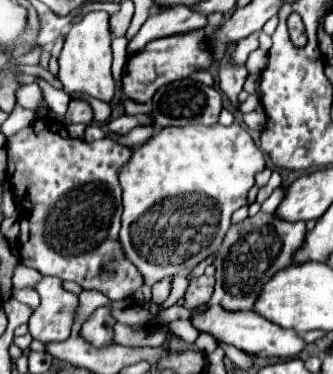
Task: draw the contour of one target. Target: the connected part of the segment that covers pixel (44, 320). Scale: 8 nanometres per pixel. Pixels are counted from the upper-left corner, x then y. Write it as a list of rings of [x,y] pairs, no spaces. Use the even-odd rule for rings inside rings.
[[[41,277],[41,281],[35,285],[41,302],[29,319],[28,330],[33,339],[44,344],[65,341],[69,337],[73,325],[71,313],[79,305],[77,295],[65,291],[61,283],[63,281],[57,277]]]

